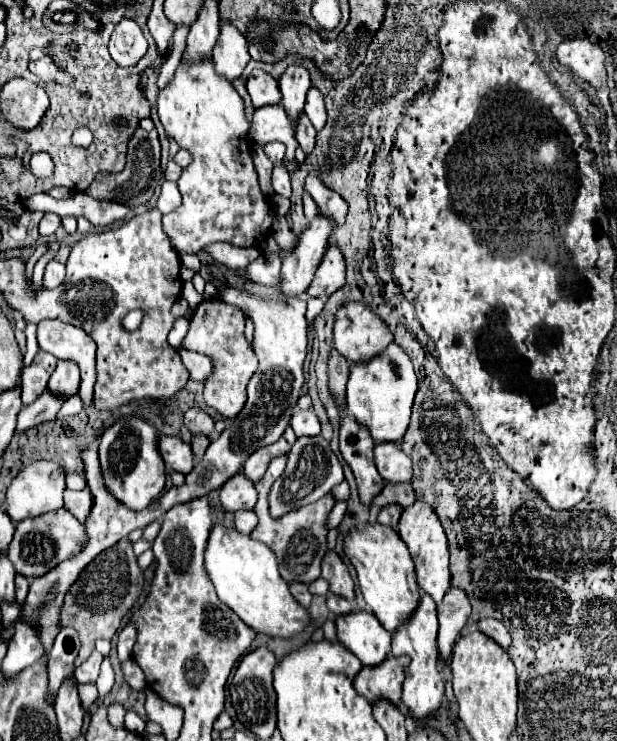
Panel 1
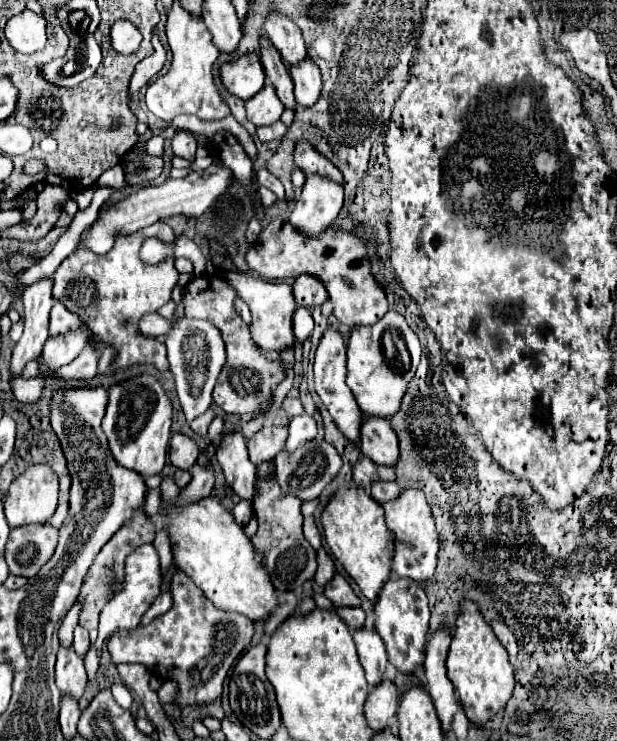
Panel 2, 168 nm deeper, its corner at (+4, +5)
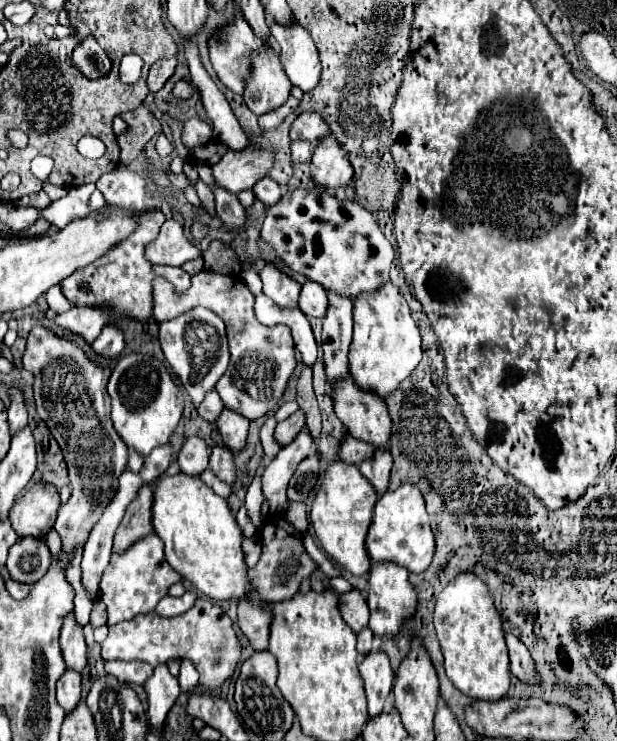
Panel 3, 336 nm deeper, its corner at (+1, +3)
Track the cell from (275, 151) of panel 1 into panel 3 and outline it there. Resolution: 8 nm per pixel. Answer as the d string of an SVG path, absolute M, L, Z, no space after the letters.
M289 95L287 103L281 105L281 109L267 111L263 117L259 117L259 127L261 127L261 129L273 129L273 127L277 127L297 105L299 105L299 101L297 101L293 95Z

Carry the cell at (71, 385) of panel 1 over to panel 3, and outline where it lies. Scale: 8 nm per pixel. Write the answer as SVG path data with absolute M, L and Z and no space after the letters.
M71 305L71 309L65 311L65 315L57 315L55 319L59 327L79 333L89 343L93 343L93 339L101 333L107 321L109 315L105 315L105 311L97 311L97 307L77 307L77 305Z

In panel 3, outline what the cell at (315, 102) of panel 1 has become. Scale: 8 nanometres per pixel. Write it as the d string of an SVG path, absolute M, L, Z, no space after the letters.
M295 19L291 25L271 23L269 29L279 45L279 55L289 81L301 91L311 91L321 75L319 51L311 35Z

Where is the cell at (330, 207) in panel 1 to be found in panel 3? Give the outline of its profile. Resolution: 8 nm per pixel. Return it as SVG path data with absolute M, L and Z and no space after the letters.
M315 111L297 115L297 119L291 125L291 139L293 141L295 139L309 139L315 143L317 139L325 137L327 133L329 133L329 127L321 119L321 115L317 115Z

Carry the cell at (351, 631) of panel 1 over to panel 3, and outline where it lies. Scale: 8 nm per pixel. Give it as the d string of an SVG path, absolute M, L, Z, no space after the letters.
M385 653L363 657L363 661L359 665L359 673L361 673L365 695L367 695L369 719L375 719L383 711L383 705L393 687L395 675L391 671L391 665L389 665L389 659Z

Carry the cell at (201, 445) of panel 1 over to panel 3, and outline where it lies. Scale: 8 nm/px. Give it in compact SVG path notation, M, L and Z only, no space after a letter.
M213 389L213 391L209 391L209 395L205 395L205 399L201 401L201 405L197 407L197 411L199 411L199 415L205 419L205 421L209 421L209 423L213 423L217 417L219 417L219 413L223 411L223 403L221 403L221 397L217 395L217 391Z

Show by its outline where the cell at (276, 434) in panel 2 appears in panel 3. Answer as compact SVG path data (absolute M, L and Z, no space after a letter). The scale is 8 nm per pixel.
M299 409L299 411L295 411L289 419L277 423L275 439L277 439L279 443L283 443L283 445L289 445L303 427L305 427L305 413L303 413L303 409Z

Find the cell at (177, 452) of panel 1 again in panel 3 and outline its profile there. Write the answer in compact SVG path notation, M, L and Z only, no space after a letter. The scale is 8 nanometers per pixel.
M187 437L177 455L181 471L187 475L201 475L209 463L209 447L199 437Z

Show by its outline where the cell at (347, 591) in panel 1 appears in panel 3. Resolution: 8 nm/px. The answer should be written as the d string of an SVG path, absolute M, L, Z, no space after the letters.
M357 589L341 595L339 603L341 603L343 619L351 625L351 629L355 633L359 633L363 627L367 627L367 623L369 623L369 607L367 607L365 597Z

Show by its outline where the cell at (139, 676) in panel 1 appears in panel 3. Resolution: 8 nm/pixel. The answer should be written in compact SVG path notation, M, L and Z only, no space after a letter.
M107 661L105 671L125 683L135 681L139 685L143 685L149 679L149 675L153 675L153 667L143 661Z

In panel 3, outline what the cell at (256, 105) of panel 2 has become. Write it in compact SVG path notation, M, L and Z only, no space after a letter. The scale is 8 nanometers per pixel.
M265 41L257 57L251 61L251 73L245 79L243 99L255 115L263 115L281 107L289 97L291 83L281 67L281 59L273 47L273 41Z

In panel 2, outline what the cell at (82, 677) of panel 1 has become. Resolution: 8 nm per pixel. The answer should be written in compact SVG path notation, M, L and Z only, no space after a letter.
M76 627L76 631L74 631L74 651L76 651L76 655L78 657L86 657L86 653L88 653L88 649L90 649L90 639L88 639L88 631L84 629L84 627Z

